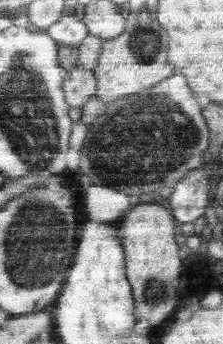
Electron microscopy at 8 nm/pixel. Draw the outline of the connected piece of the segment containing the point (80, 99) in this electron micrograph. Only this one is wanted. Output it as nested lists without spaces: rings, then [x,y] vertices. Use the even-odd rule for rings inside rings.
[[[80,66],[69,73],[65,82],[67,100],[72,108],[83,109],[94,96],[97,96],[99,82],[95,71]]]

